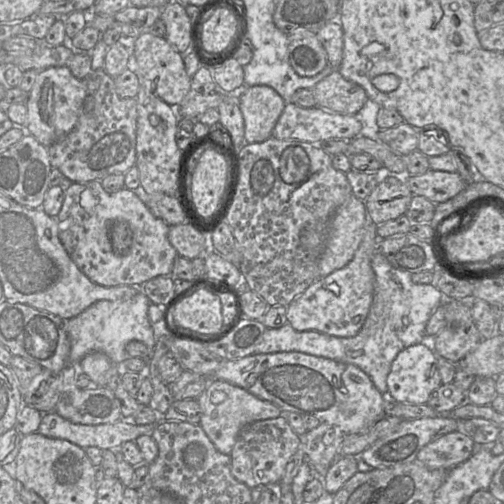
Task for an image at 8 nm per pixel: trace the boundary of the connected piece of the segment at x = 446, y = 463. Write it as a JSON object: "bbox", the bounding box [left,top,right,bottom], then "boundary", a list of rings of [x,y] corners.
{"bbox":[416,432,474,470],"boundary":[[[458,432],[444,434],[424,446],[416,459],[432,469],[451,470],[465,462],[473,452],[474,441]]]}

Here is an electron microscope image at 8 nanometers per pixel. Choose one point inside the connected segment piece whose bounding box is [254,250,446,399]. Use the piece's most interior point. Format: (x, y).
(400, 310)

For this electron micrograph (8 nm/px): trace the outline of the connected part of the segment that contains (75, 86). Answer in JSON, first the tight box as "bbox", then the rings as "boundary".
{"bbox":[25,66,85,147],"boundary":[[[67,66],[50,67],[40,71],[26,101],[28,109],[25,124],[26,134],[31,134],[39,143],[46,147],[51,146],[74,128],[78,121],[85,97],[85,79],[74,77]]]}

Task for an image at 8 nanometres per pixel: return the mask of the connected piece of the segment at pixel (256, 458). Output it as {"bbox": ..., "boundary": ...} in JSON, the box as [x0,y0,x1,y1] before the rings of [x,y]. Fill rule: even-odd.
{"bbox":[229,416,300,489],"boundary":[[[283,416],[252,422],[238,433],[229,454],[231,473],[250,489],[259,485],[279,483],[285,474],[287,463],[299,449],[300,443],[300,436],[291,429]]]}

